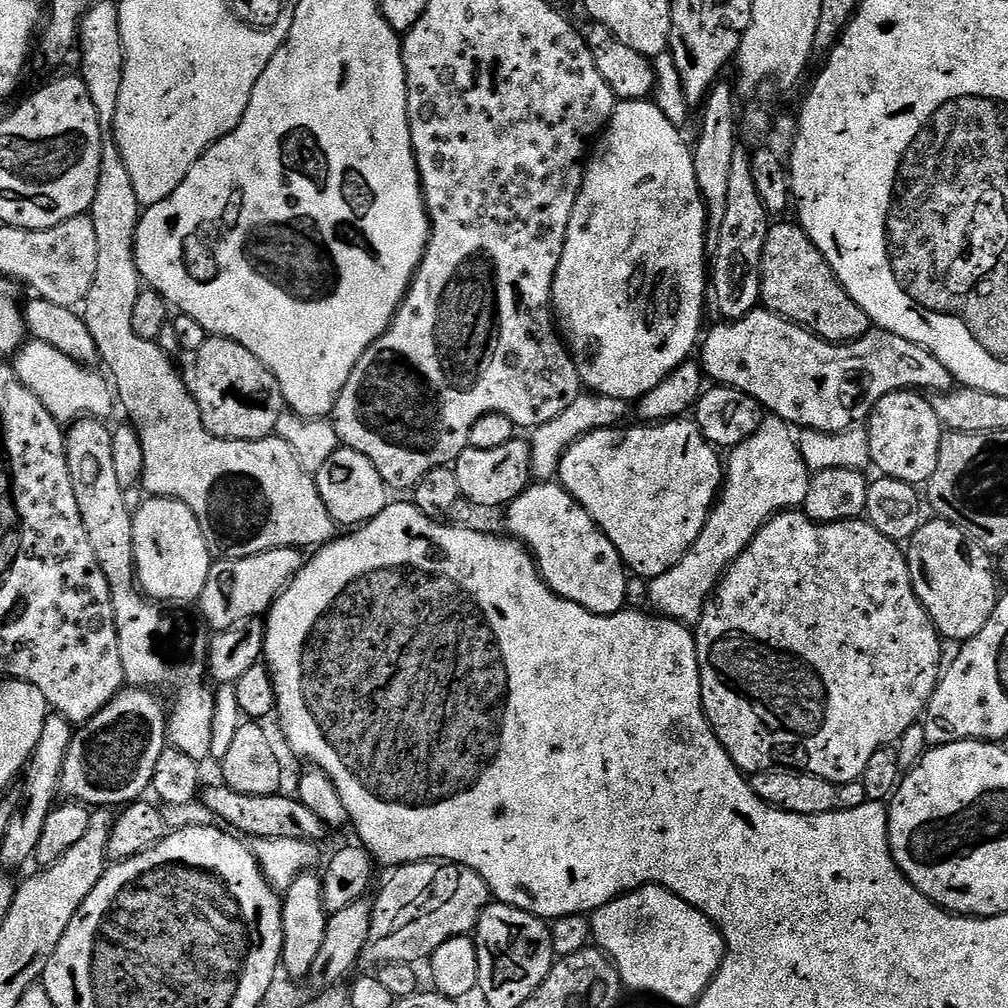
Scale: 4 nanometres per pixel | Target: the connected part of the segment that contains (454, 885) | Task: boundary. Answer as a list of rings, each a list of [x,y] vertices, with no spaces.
[[[424,860],[420,864],[402,864],[389,876],[372,904],[370,938],[362,957],[365,965],[416,966],[419,960],[427,961],[446,938],[469,935],[490,902],[484,879],[461,864]]]

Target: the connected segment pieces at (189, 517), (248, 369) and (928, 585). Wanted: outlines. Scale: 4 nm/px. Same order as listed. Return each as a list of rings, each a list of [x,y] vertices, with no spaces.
[[[164,496],[148,498],[134,513],[132,525],[136,582],[140,591],[153,602],[171,602],[176,606],[188,606],[184,604],[190,603],[191,600],[192,603],[199,601],[206,586],[206,578],[210,578],[214,557],[206,546],[206,538],[202,534],[202,526],[198,526],[198,518],[194,518],[194,510],[190,510],[190,506],[186,506],[181,500],[167,500]]]
[[[212,336],[205,339],[204,344],[195,352],[193,360],[196,361],[192,364],[192,380],[190,376],[192,397],[198,402],[198,410],[202,414],[202,422],[211,436],[217,436],[223,440],[261,440],[275,433],[278,426],[278,418],[286,411],[284,396],[280,393],[280,387],[274,378],[274,374],[270,374],[270,370],[266,370],[266,366],[262,366],[262,362],[258,362],[258,358],[254,358],[254,354],[250,354],[250,350],[246,350],[246,346],[242,346],[233,340],[225,340],[222,336]]]
[[[937,516],[931,519],[923,521],[906,542],[910,582],[941,637],[945,641],[963,642],[974,638],[974,634],[990,622],[990,614],[996,609],[998,591],[996,572],[992,569],[994,556],[962,534],[958,526]]]

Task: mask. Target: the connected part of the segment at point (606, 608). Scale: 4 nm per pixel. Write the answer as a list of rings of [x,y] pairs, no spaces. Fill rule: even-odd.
[[[533,483],[523,494],[507,505],[507,512],[507,535],[511,539],[519,540],[532,553],[536,568],[542,579],[547,582],[551,592],[599,616],[612,616],[625,607],[626,586],[630,579],[628,569],[624,567],[618,550],[614,550],[614,542],[606,538],[604,531],[592,521],[590,514],[586,514],[583,506],[564,489],[563,484]]]

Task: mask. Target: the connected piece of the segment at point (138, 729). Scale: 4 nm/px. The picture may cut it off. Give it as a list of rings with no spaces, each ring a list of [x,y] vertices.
[[[125,687],[94,718],[73,731],[60,779],[61,793],[69,801],[92,810],[116,810],[136,803],[151,789],[154,766],[168,740],[168,712],[159,698],[146,688]]]

